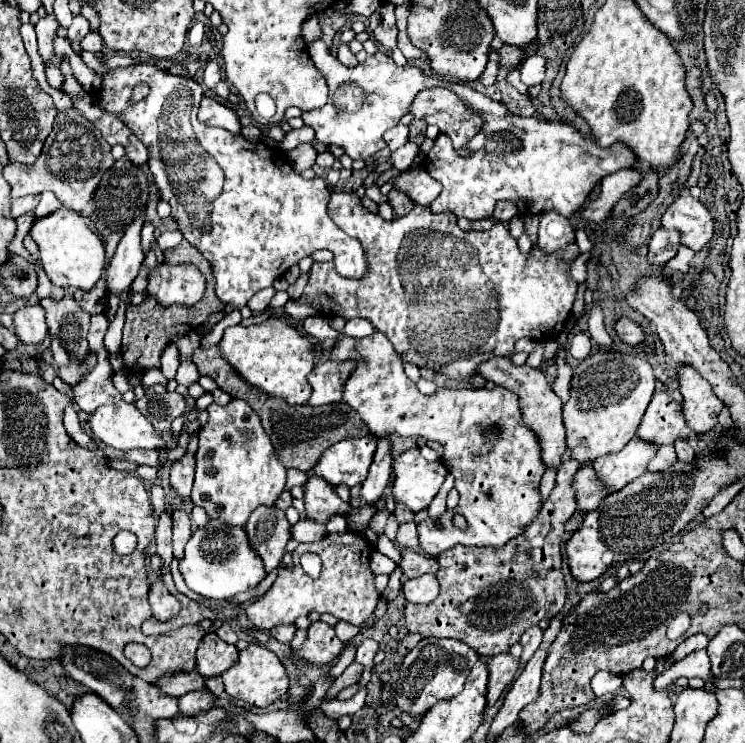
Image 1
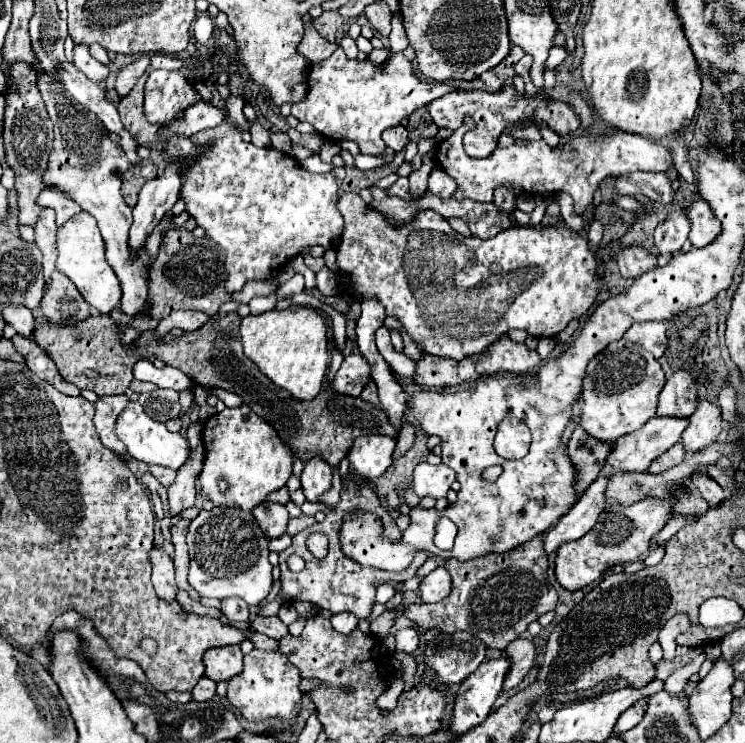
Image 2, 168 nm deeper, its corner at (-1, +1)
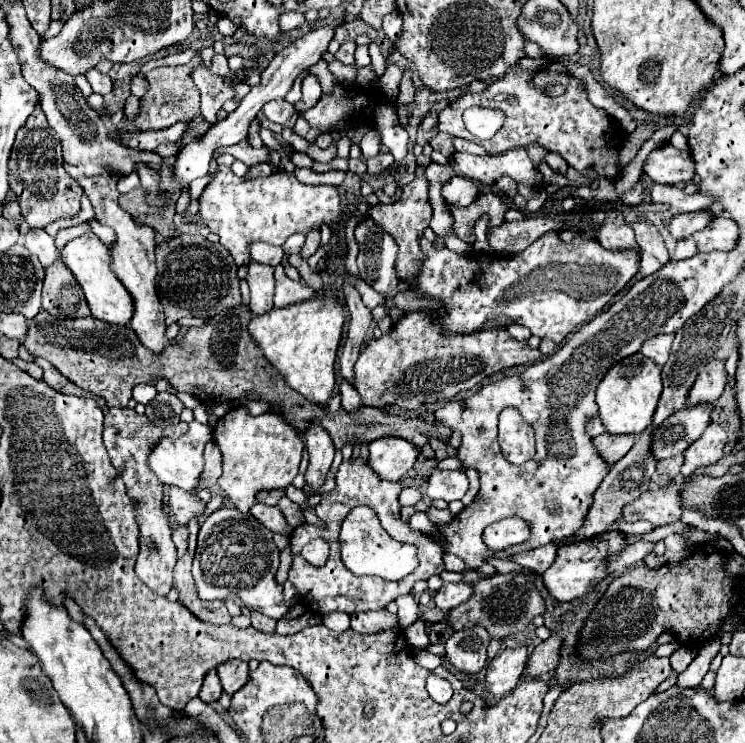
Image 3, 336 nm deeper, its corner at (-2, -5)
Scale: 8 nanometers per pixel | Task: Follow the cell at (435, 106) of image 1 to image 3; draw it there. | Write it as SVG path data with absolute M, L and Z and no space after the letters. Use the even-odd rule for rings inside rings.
M506 72L504 78L496 80L496 84L490 84L482 94L464 94L458 100L450 102L440 114L438 114L438 130L448 132L452 136L460 136L464 140L476 142L486 148L488 154L502 154L506 150L522 148L530 142L540 142L546 150L558 152L570 166L580 170L582 174L592 164L598 176L610 178L616 176L616 160L618 160L618 148L620 140L614 136L614 126L604 110L594 108L588 102L586 88L580 80L574 76L558 76L558 74L544 74L544 72ZM528 78L536 78L538 84L530 86ZM550 82L560 82L564 86L564 94L560 96L548 96L546 86ZM468 106L482 106L492 110L502 110L506 120L504 126L496 132L496 138L490 140L478 140L472 136L464 122L462 112ZM528 120L528 122L524 122Z

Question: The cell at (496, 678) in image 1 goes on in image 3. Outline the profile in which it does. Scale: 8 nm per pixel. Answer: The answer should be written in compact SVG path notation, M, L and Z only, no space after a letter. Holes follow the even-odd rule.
M552 634L548 640L544 640L542 644L538 644L530 652L524 676L526 678L536 678L536 676L542 676L542 674L550 672L556 666L556 662L558 662L560 644L562 644L562 640L560 640L558 634Z

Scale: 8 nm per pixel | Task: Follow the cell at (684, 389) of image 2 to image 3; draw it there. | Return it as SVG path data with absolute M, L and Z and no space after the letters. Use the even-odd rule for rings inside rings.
M710 360L698 374L694 388L686 396L686 406L690 404L714 404L726 386L726 368L722 360Z

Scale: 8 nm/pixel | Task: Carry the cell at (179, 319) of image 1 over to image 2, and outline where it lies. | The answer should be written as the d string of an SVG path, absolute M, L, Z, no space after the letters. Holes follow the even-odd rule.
M171 228L163 236L159 256L149 272L149 300L153 302L149 316L161 320L171 310L199 310L211 316L221 304L231 300L231 294L225 290L225 278L225 252L213 240L197 238L185 228Z

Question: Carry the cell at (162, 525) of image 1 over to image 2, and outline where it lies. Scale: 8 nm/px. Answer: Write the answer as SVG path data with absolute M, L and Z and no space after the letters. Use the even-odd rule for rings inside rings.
M199 444L191 452L185 466L181 466L181 470L177 472L175 482L169 486L169 508L173 516L195 504L195 496L197 496L195 484L203 470L203 464L205 464L205 446Z

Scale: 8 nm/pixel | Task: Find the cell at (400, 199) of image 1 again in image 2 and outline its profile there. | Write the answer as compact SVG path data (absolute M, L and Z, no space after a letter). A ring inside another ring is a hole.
M425 154L423 156L423 164L419 170L411 172L409 176L409 182L411 182L411 194L413 196L421 196L425 190L427 190L427 180L429 180L429 174L431 170L435 168L435 154Z

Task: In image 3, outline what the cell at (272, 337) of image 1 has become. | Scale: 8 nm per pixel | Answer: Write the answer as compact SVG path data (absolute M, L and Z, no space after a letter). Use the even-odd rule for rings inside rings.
M312 296L304 302L254 316L248 324L248 332L264 352L268 364L292 390L312 404L326 404L334 394L334 360L342 338L344 318L342 306L334 296Z

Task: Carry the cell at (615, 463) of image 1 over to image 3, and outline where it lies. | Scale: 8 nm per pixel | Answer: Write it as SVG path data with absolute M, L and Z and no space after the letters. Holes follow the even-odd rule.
M698 404L668 416L662 424L658 424L658 428L654 428L650 454L656 460L682 454L694 440L702 436L704 428L710 424L710 412L712 404Z

